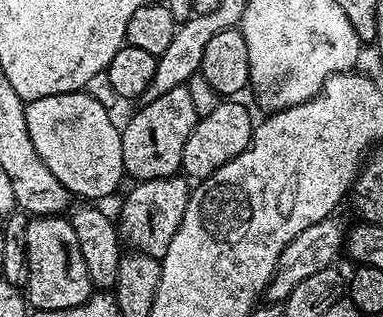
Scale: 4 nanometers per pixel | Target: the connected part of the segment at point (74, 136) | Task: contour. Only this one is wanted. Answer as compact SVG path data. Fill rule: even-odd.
M78 91L75 93L64 93L63 95L47 95L43 99L35 99L28 102L25 106L25 114L27 115L27 131L31 135L31 143L35 143L35 151L39 151L39 159L43 159L43 163L51 171L51 175L55 175L55 179L59 179L59 183L63 183L63 187L67 187L70 194L81 196L81 199L93 199L89 197L109 197L117 193L117 184L119 179L124 175L123 167L123 143L121 142L121 129L119 125L113 122L114 114L103 107L103 103L99 103L99 99L95 99L88 91Z

